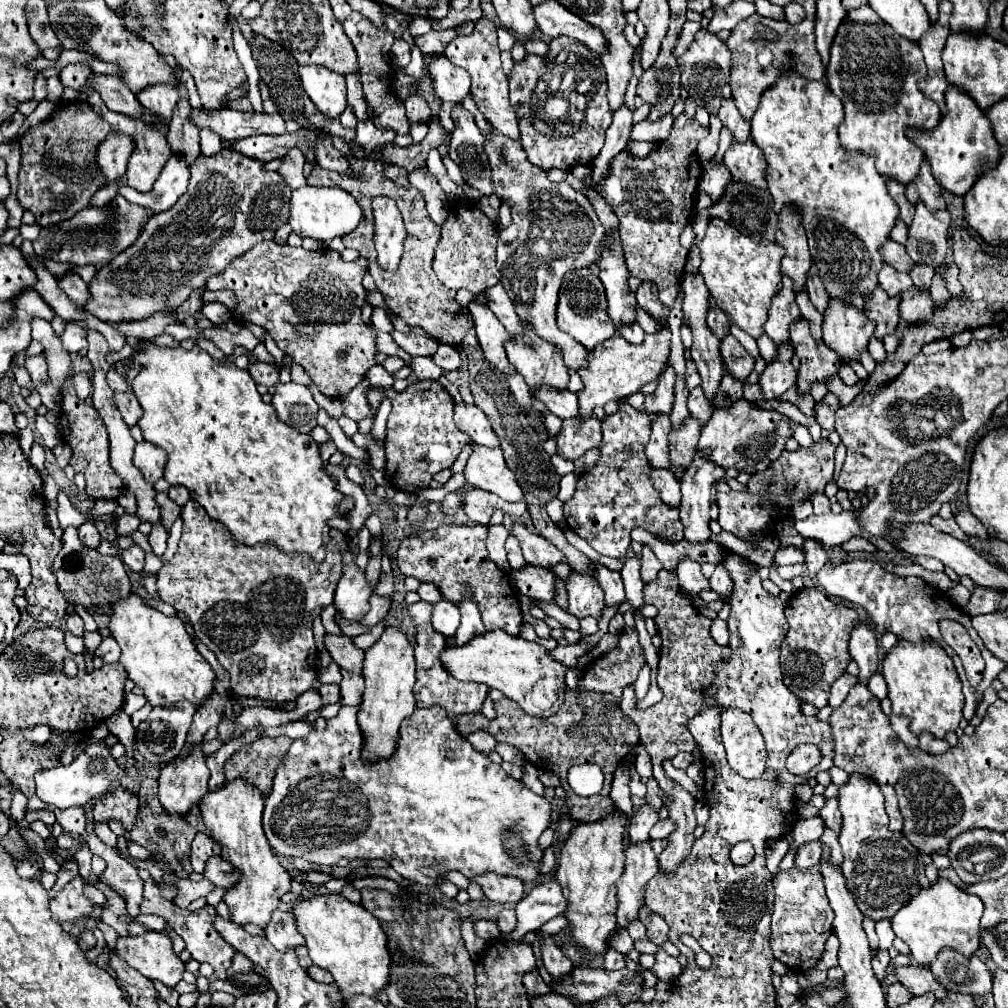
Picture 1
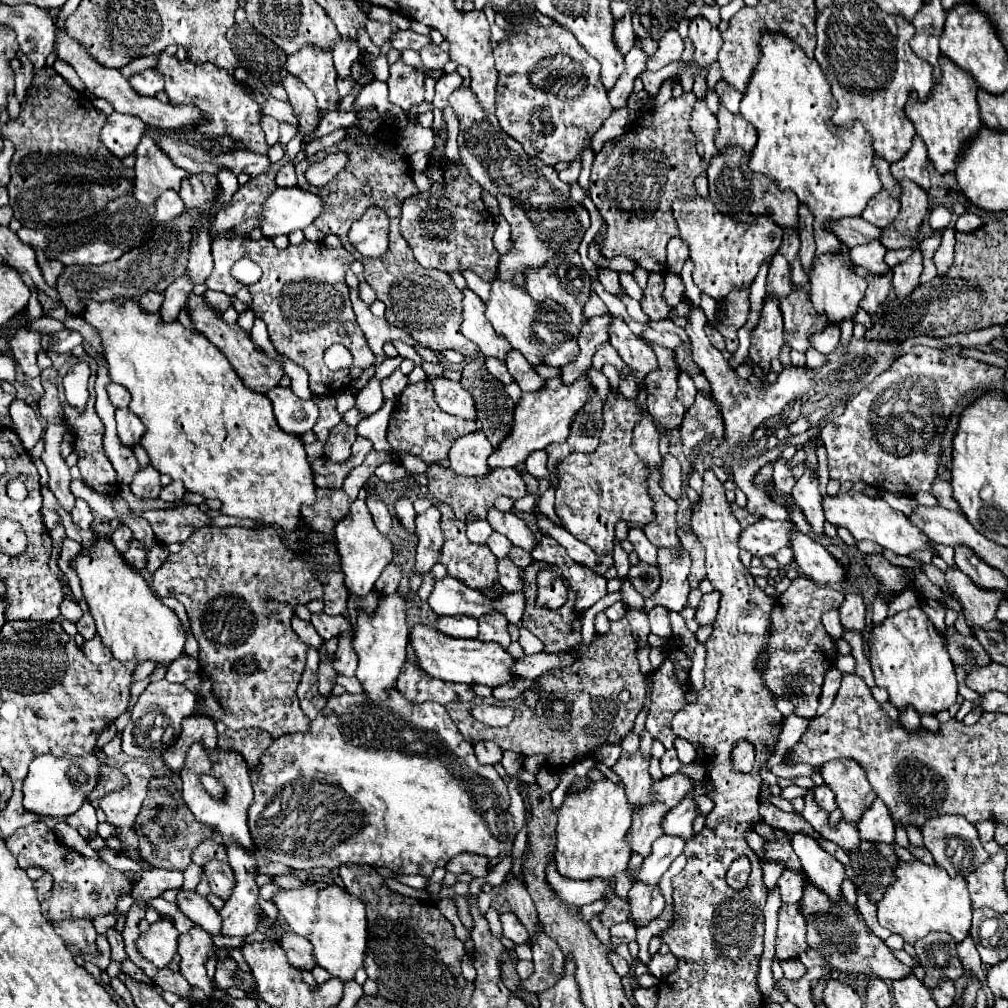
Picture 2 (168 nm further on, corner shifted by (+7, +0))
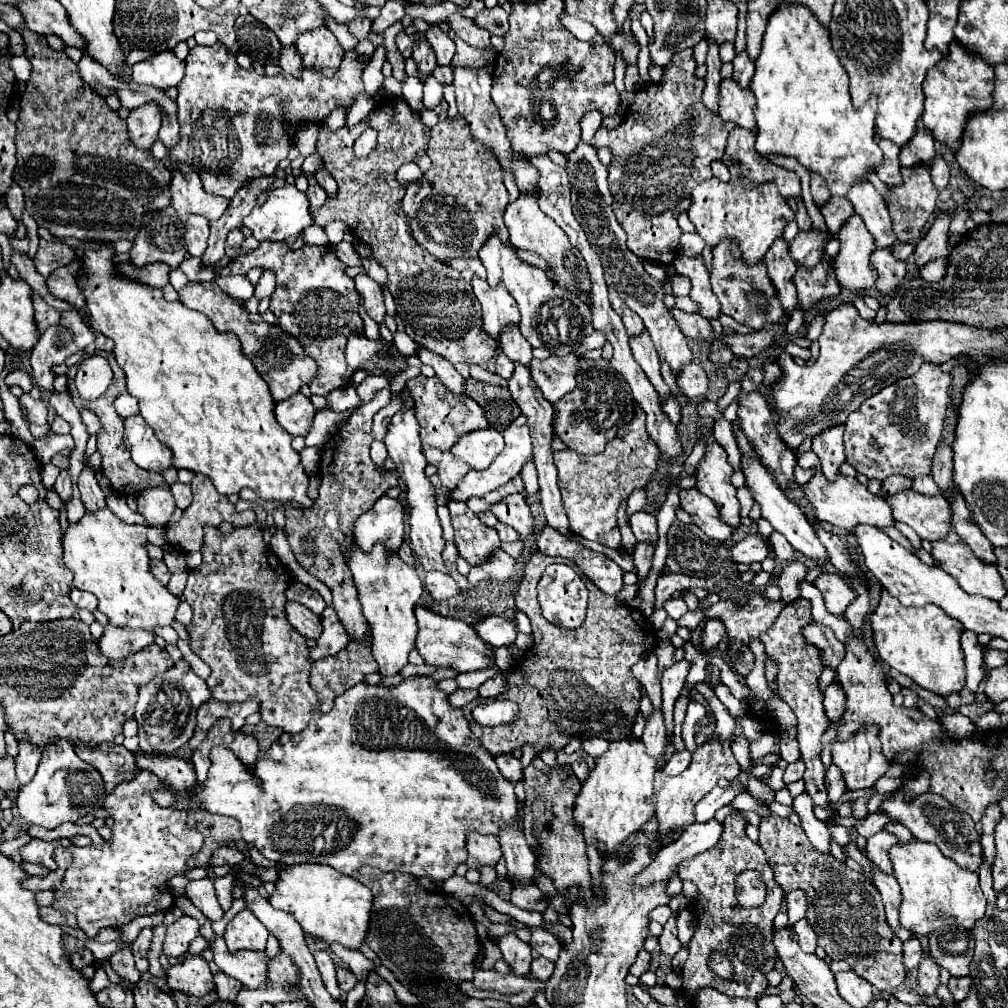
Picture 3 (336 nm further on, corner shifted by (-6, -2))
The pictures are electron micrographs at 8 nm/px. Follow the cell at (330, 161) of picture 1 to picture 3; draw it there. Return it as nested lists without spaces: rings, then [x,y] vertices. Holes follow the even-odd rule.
[[[295,45],[291,47],[281,47],[281,57],[279,57],[279,63],[285,71],[289,73],[297,73],[301,69],[301,57],[299,57],[299,51],[295,49]]]

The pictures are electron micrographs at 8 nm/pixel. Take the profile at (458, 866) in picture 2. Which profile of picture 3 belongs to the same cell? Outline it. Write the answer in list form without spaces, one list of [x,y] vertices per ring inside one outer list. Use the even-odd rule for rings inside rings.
[[[467,833],[467,851],[469,859],[467,865],[481,869],[485,865],[495,867],[501,853],[499,853],[499,841],[493,835],[481,835],[481,833]]]

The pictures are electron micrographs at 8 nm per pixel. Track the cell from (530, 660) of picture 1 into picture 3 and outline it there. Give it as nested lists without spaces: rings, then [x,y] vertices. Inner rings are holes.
[[[423,605],[415,607],[415,617],[417,617],[417,625],[419,625],[415,649],[425,659],[425,663],[429,663],[433,667],[451,667],[451,669],[457,669],[459,673],[485,669],[495,663],[491,659],[489,645],[475,633],[475,629],[469,623],[453,619],[453,617],[437,615]]]

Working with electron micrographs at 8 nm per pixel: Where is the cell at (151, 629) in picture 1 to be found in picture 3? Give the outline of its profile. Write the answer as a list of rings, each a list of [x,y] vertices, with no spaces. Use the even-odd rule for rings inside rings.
[[[109,507],[97,509],[93,513],[85,513],[77,523],[69,523],[67,531],[61,539],[63,545],[63,561],[75,573],[73,585],[81,591],[91,591],[99,599],[99,611],[107,615],[111,625],[147,629],[151,631],[155,625],[173,625],[175,611],[179,605],[179,597],[171,595],[165,585],[159,585],[149,571],[147,557],[147,527],[145,525],[127,525],[121,521]]]

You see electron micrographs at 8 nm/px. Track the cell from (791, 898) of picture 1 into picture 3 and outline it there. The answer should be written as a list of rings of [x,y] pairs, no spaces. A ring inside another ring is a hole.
[[[801,919],[799,923],[793,925],[795,933],[797,933],[797,943],[799,947],[803,947],[807,953],[815,953],[815,947],[817,947],[817,935],[815,931],[811,929],[811,925],[807,925],[805,919]]]

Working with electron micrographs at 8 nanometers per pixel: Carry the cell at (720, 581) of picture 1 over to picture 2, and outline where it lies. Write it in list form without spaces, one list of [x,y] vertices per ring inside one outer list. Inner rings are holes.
[[[716,589],[706,593],[706,595],[702,595],[702,601],[700,601],[700,605],[696,609],[696,617],[694,617],[698,621],[698,625],[714,623],[716,613],[718,613],[718,601],[720,601],[720,595],[718,595]]]

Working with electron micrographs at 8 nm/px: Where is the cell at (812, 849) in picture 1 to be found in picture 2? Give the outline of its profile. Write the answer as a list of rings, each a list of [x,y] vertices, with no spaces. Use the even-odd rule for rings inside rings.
[[[784,871],[778,879],[778,889],[780,889],[780,895],[782,895],[782,901],[790,901],[790,903],[796,903],[802,899],[802,893],[804,893],[804,881],[806,881],[806,873],[800,871]]]

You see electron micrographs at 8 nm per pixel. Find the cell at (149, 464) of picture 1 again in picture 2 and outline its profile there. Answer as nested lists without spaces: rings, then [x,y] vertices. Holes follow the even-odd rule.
[[[148,463],[146,467],[142,467],[136,475],[134,475],[134,479],[132,479],[132,483],[130,483],[130,489],[132,489],[132,493],[134,495],[138,495],[138,497],[158,497],[158,493],[160,493],[160,473]]]

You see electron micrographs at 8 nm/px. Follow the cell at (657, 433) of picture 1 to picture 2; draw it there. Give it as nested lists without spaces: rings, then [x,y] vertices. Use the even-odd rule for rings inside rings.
[[[664,455],[662,457],[662,489],[666,491],[668,497],[680,499],[682,493],[682,469],[680,463],[674,455]]]

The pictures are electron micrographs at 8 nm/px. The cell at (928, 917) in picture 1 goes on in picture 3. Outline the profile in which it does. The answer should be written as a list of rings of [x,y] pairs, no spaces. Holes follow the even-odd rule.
[[[919,839],[897,843],[889,849],[889,859],[893,863],[893,875],[903,891],[901,925],[913,935],[929,935],[945,923],[971,929],[975,921],[985,915],[987,901],[979,887],[979,875],[965,867],[959,867],[955,861],[945,857],[933,843]]]

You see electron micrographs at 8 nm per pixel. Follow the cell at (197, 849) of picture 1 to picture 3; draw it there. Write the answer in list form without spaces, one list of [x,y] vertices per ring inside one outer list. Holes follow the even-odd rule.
[[[219,847],[213,857],[211,857],[211,865],[237,865],[241,863],[245,857],[241,851],[237,851],[235,847]]]

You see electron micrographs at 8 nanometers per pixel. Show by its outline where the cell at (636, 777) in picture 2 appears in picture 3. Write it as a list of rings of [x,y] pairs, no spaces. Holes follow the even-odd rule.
[[[653,709],[651,717],[647,719],[645,731],[641,735],[647,753],[651,753],[653,757],[659,757],[661,761],[661,753],[663,753],[663,745],[667,741],[667,733],[665,733],[665,721],[663,721],[663,713],[661,709]]]

